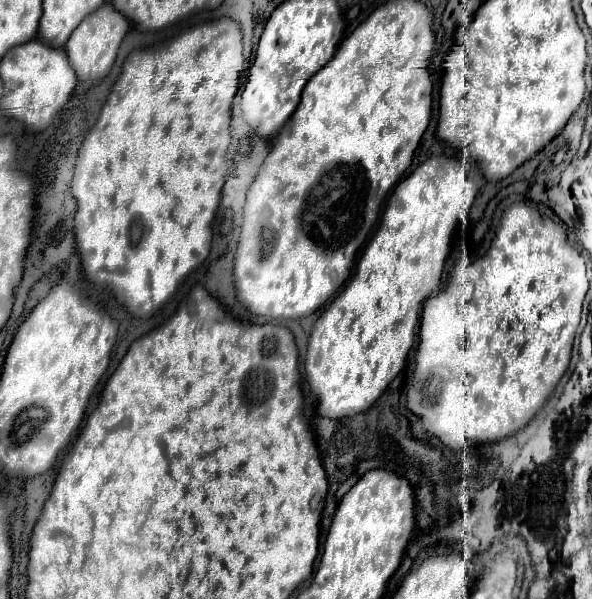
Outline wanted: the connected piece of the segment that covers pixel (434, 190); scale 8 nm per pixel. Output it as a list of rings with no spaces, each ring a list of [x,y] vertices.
[[[429,157],[395,187],[387,201],[381,225],[363,249],[355,273],[317,319],[309,337],[305,373],[311,391],[319,401],[319,415],[341,419],[369,409],[405,367],[409,349],[415,341],[423,303],[437,293],[443,265],[449,255],[451,235],[461,217],[473,205],[475,193],[477,189],[467,179],[461,163],[449,157]]]

